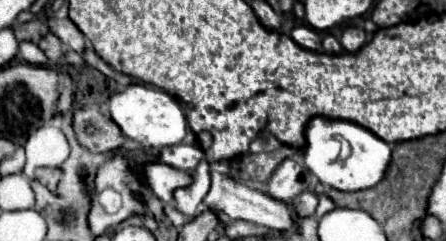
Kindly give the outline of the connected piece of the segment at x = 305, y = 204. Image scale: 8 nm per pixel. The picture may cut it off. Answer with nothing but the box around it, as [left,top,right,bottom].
[295,192,317,218]

